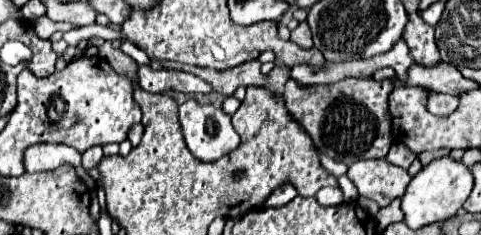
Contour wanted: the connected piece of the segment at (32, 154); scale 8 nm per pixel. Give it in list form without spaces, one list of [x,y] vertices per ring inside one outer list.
[[[42,143],[26,151],[24,165],[28,173],[42,173],[42,171],[52,171],[54,167],[69,163],[75,168],[77,175],[88,189],[93,189],[96,182],[82,167],[81,159],[81,153],[70,146]]]

